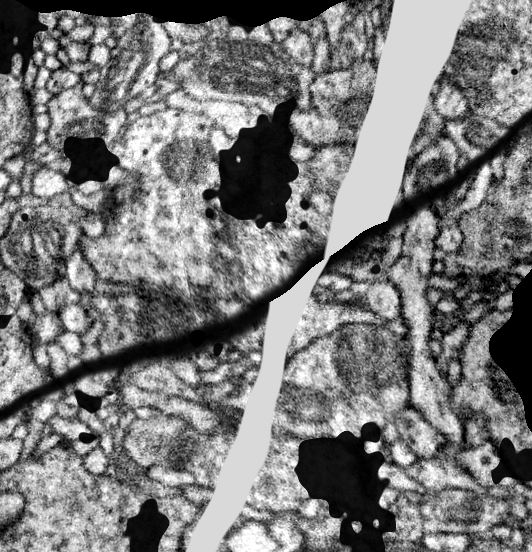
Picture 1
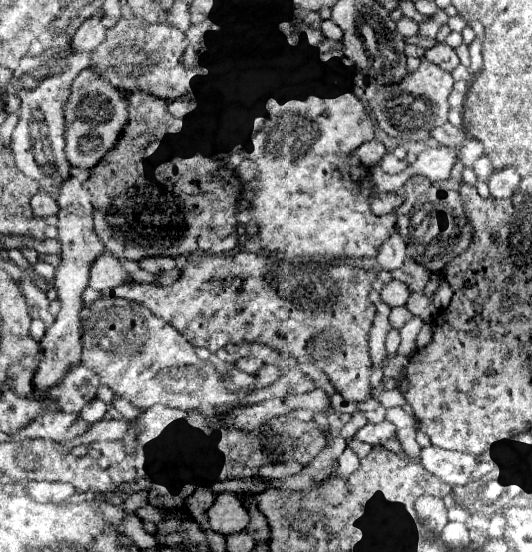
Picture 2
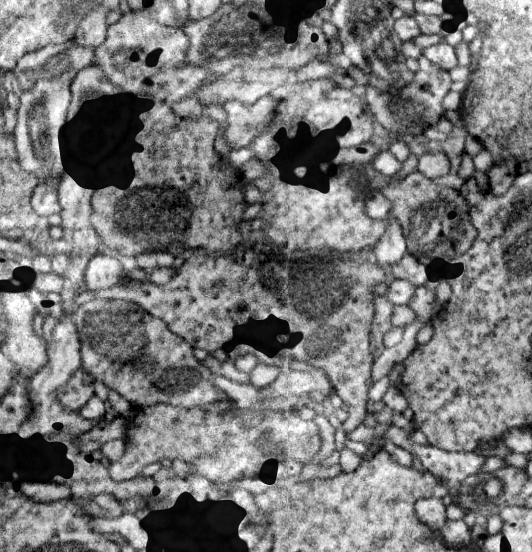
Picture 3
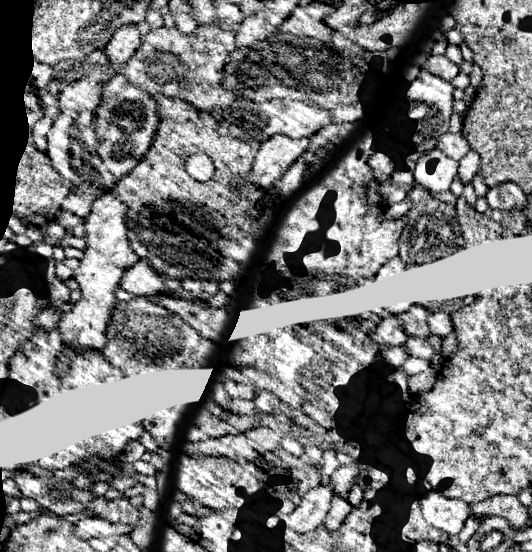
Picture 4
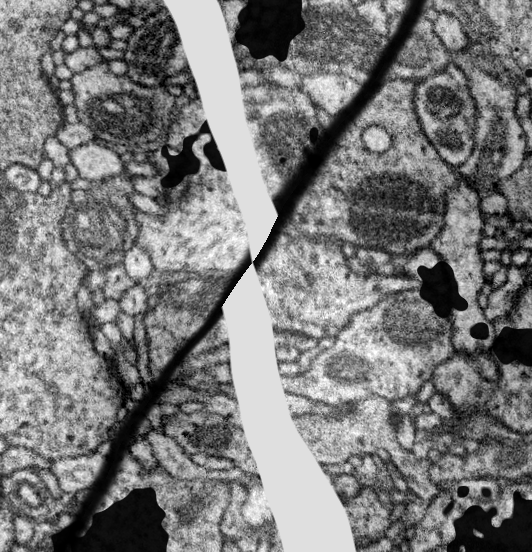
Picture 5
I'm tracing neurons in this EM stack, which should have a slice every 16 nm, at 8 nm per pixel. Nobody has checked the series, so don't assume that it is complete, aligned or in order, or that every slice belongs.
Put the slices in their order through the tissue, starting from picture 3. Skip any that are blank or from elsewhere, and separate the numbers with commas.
3, 1, 2, 5, 4

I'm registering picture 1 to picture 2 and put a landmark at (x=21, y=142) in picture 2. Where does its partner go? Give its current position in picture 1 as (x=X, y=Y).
(x=481, y=182)

